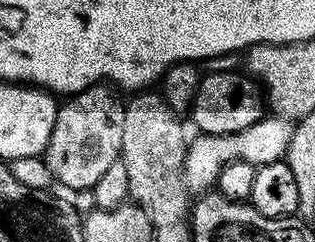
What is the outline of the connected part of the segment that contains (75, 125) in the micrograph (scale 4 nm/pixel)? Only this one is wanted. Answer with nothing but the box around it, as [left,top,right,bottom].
[44,85,123,191]

